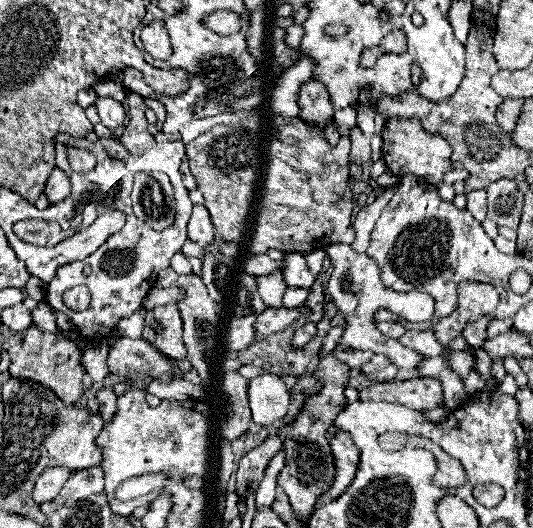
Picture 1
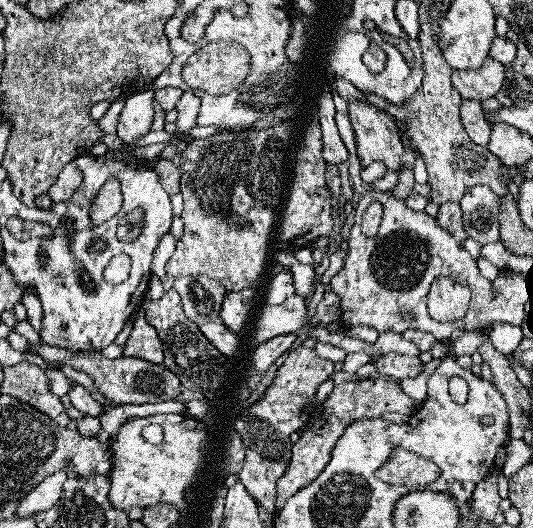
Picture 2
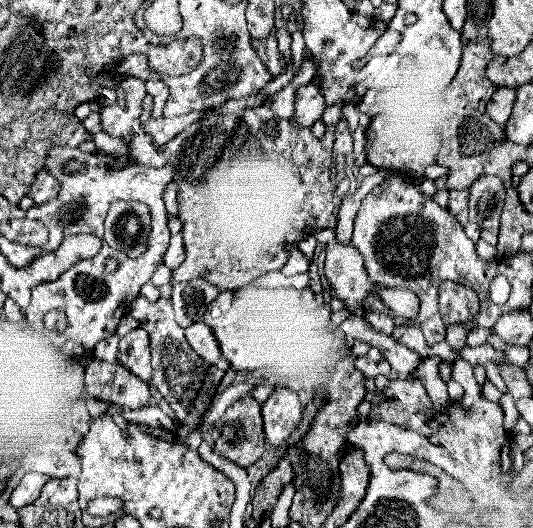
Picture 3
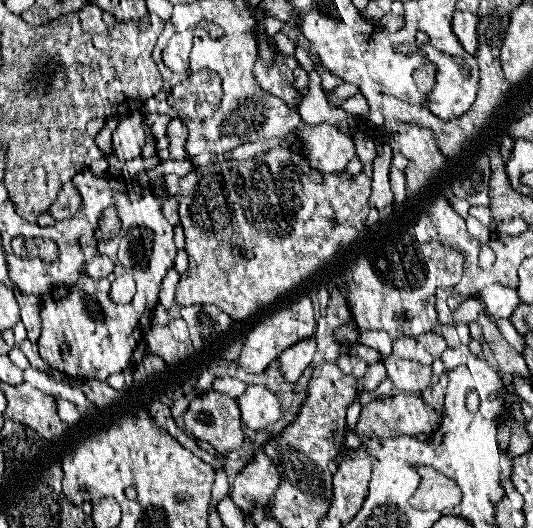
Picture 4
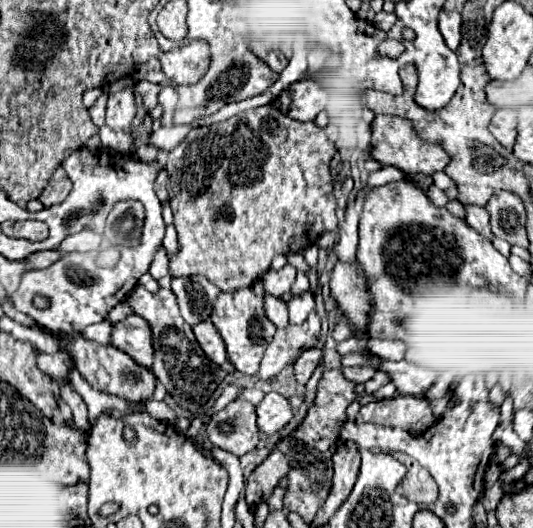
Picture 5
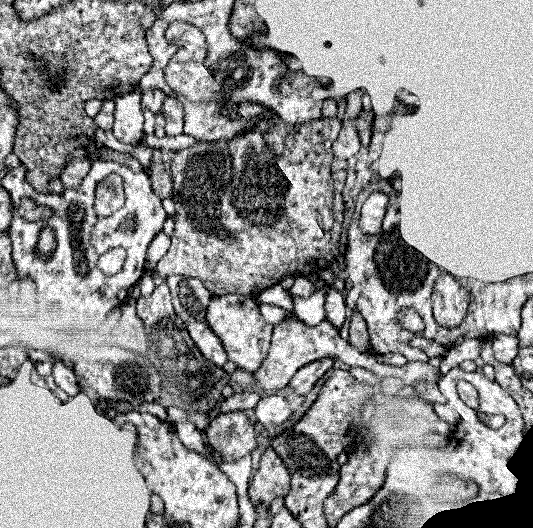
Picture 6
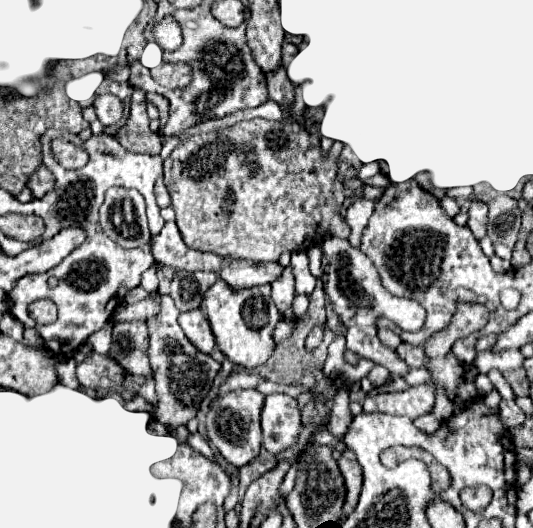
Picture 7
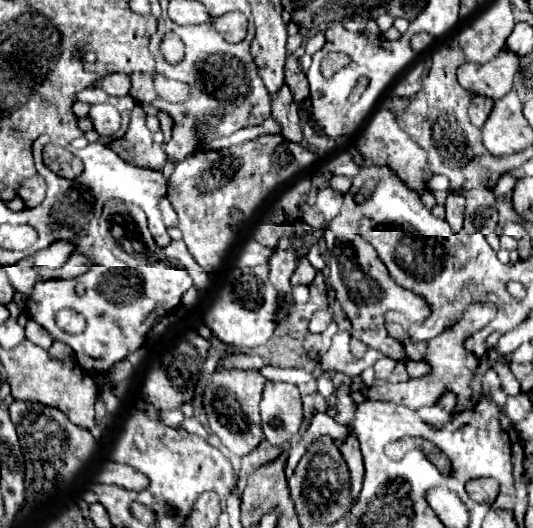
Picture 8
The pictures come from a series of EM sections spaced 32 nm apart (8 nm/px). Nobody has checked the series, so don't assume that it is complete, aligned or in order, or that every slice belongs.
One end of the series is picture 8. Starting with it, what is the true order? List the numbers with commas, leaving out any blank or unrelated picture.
8, 7, 1, 3, 5, 4, 2, 6

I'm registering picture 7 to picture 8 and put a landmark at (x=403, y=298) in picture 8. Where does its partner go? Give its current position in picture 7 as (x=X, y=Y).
(x=397, y=306)

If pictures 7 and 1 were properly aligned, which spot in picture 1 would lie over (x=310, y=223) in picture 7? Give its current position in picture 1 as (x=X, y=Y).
(x=313, y=228)

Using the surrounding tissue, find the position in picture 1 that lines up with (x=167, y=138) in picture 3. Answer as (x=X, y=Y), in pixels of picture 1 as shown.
(x=192, y=135)

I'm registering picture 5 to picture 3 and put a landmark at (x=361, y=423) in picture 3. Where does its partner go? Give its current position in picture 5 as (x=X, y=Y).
(x=351, y=422)

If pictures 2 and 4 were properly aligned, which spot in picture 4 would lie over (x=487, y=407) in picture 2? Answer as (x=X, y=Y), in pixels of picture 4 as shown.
(x=486, y=383)

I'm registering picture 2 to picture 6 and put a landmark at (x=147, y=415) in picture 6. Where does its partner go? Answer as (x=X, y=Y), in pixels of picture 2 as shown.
(x=169, y=414)

